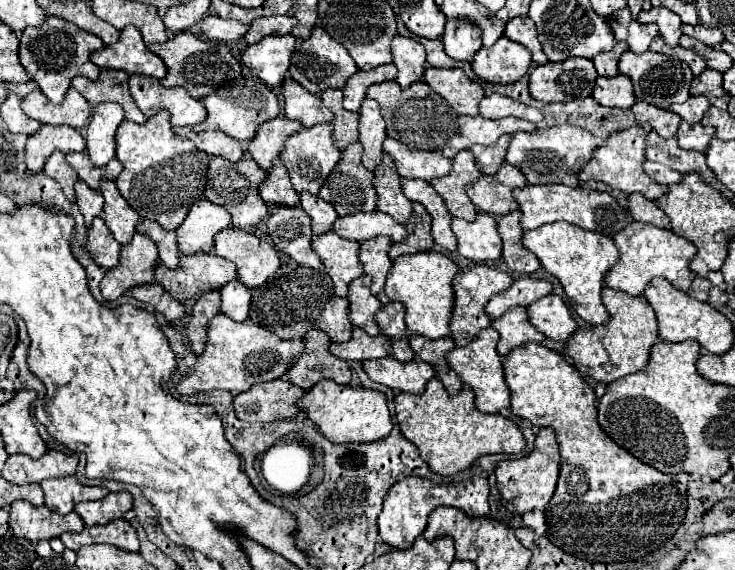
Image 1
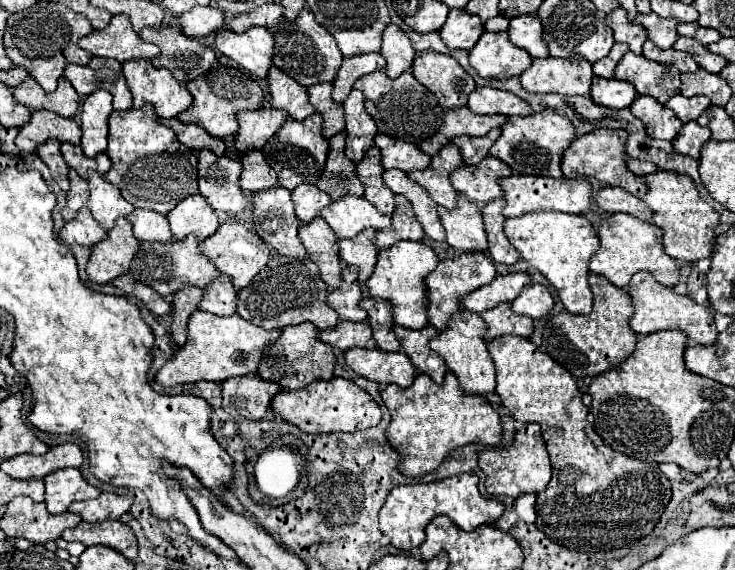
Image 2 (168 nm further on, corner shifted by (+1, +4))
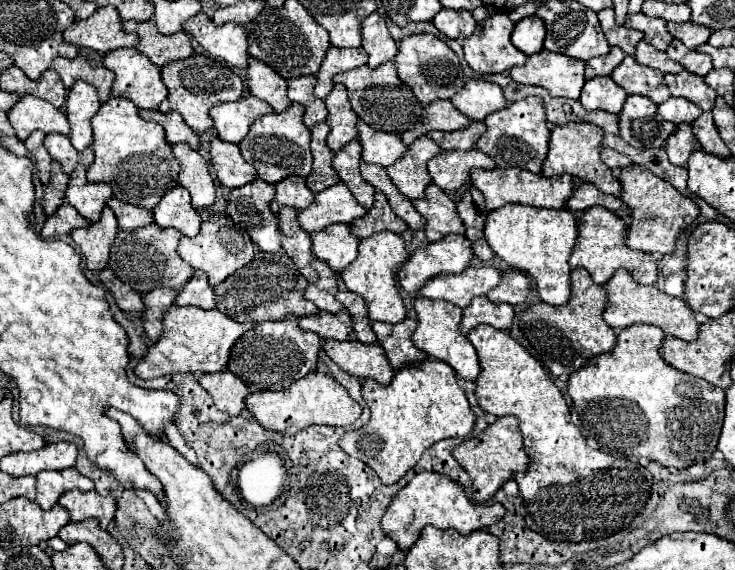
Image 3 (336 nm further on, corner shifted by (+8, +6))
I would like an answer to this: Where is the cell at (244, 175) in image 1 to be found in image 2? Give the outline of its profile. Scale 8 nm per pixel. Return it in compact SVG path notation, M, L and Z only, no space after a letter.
M209 150L199 152L199 192L207 202L221 212L239 214L249 206L249 196L239 190L243 164L239 158L215 156Z

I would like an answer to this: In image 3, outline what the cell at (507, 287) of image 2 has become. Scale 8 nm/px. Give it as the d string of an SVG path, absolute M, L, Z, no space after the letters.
M480 266L466 268L460 274L440 274L420 288L424 298L448 300L460 308L466 308L472 298L486 296L500 282L500 270Z

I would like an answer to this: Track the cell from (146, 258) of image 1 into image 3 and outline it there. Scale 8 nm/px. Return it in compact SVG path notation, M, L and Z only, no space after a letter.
M110 208L102 210L102 218L88 228L74 228L72 240L80 248L80 254L86 262L86 268L92 272L100 272L108 264L108 252L110 244L116 238L118 224L114 218L114 212Z

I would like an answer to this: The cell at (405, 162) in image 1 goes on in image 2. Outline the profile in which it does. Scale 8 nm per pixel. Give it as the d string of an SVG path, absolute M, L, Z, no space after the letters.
M377 134L375 146L379 146L381 150L381 162L385 170L397 168L403 172L411 172L411 170L425 170L431 166L431 156L427 156L411 142L389 138L387 134Z

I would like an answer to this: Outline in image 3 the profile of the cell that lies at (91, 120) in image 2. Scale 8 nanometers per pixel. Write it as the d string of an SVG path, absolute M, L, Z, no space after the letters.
M76 82L68 90L68 100L64 104L66 118L70 122L70 140L78 150L84 150L92 144L90 120L100 108L96 88L86 82Z

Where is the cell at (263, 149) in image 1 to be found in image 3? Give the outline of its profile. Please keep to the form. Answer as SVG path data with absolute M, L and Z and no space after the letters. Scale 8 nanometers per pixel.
M242 96L236 102L214 104L208 114L212 116L220 140L238 144L248 134L250 124L268 112L272 112L272 108L264 100L254 96Z

